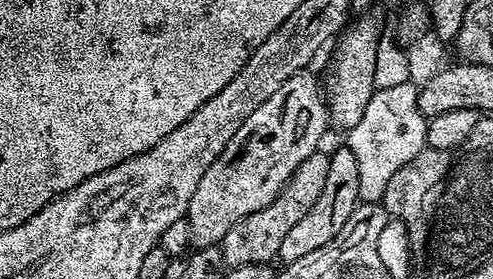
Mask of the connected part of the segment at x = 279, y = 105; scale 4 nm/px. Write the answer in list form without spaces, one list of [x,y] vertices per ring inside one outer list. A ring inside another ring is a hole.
[[[311,73],[289,77],[289,81],[285,81],[285,85],[281,85],[281,89],[277,89],[277,93],[273,93],[273,97],[265,101],[265,105],[249,113],[241,129],[233,133],[233,141],[225,145],[221,157],[217,157],[217,161],[213,161],[213,165],[205,169],[205,177],[201,177],[185,216],[191,234],[191,247],[198,249],[222,244],[225,233],[229,233],[229,229],[233,229],[237,221],[249,217],[249,213],[257,213],[257,209],[265,209],[265,205],[269,205],[281,193],[281,189],[293,177],[301,161],[320,150],[322,143],[319,142],[326,131],[329,131],[329,116],[327,104],[321,94],[320,80],[318,83]]]

